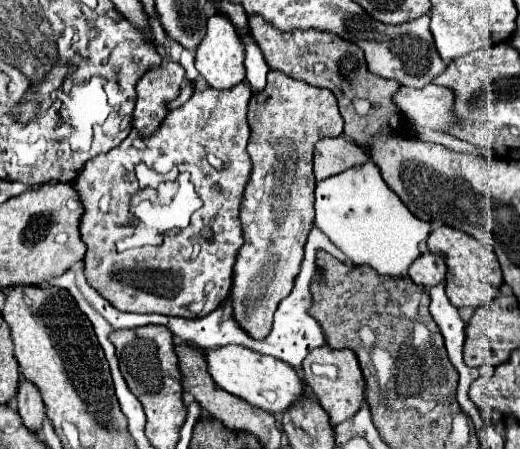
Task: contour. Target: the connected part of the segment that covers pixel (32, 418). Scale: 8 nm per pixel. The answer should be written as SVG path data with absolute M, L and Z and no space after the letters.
M26 379L20 381L20 387L16 391L16 409L28 429L38 431L42 427L46 407L44 407L38 387L34 383L30 383Z

